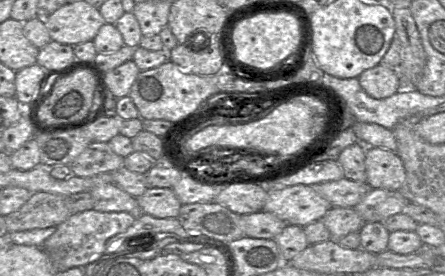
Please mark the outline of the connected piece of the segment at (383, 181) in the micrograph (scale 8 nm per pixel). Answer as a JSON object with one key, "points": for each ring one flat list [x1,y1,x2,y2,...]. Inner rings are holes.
{"points":[[366,147,365,167,366,183,372,189,398,191,405,182,403,162,390,150]]}

